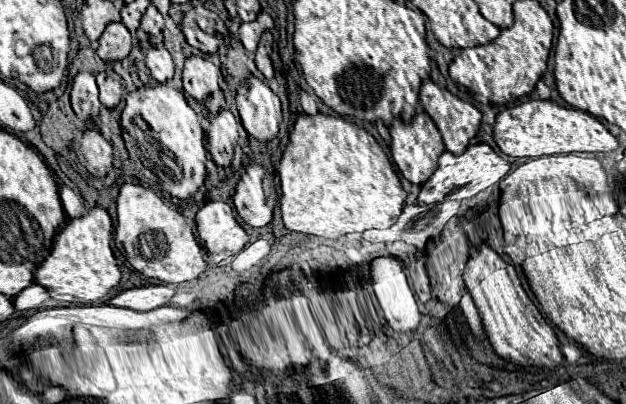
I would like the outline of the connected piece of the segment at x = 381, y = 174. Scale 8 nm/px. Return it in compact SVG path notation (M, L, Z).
M301 114L289 136L289 144L283 152L281 164L277 168L281 178L281 214L287 230L301 234L315 234L323 238L339 238L349 232L365 232L369 228L389 228L397 222L407 192L401 186L387 154L379 142L365 132L361 126L327 114Z

